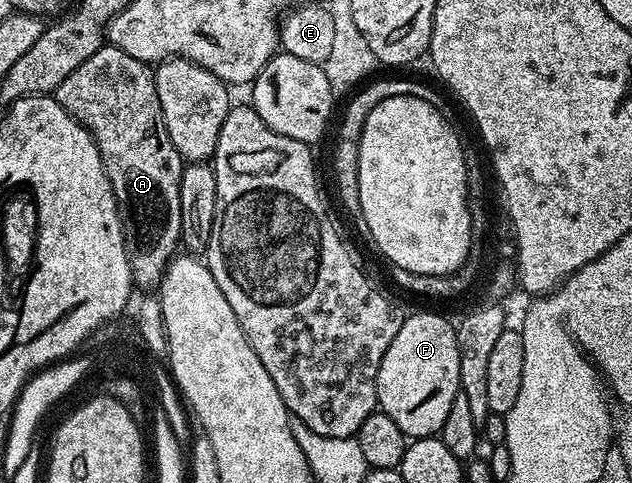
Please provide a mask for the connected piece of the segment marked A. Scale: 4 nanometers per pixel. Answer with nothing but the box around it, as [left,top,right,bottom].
[54,43,186,286]

